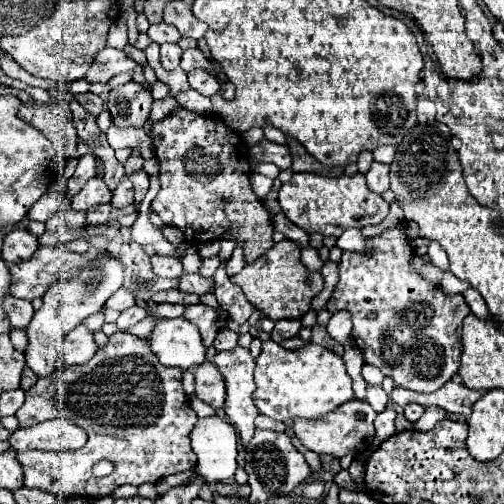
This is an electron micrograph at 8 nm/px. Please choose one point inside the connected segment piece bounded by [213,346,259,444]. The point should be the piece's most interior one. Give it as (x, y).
(237, 365)

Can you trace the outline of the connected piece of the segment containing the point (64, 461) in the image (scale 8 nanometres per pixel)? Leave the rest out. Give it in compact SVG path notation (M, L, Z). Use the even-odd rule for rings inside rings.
M117 332L109 338L105 346L97 348L95 356L89 362L81 366L67 366L67 368L55 370L49 376L39 378L27 390L25 404L15 412L19 426L33 426L41 420L65 416L77 426L81 426L89 434L89 440L81 450L69 450L69 452L29 450L29 452L19 454L19 462L25 472L25 486L39 488L55 496L59 494L63 498L71 498L71 496L91 498L91 496L105 496L123 484L133 484L133 486L139 486L145 482L153 484L165 476L191 470L197 458L191 450L189 434L197 422L197 414L189 406L187 394L181 384L181 376L183 372L179 368L167 368L157 360L157 356L149 350L147 340L131 336L127 332ZM101 458L117 458L117 468L105 478L93 476L93 470L91 470L91 466Z

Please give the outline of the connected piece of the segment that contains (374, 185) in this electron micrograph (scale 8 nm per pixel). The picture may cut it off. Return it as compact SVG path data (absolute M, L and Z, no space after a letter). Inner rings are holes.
M373 162L369 172L365 174L367 178L367 184L373 192L381 194L383 190L389 188L389 166L387 164L381 164L381 162Z

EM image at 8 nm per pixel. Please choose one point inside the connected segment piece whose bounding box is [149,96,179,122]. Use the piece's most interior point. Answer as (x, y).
(161, 108)

